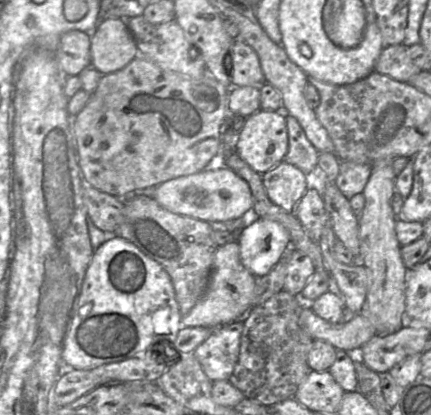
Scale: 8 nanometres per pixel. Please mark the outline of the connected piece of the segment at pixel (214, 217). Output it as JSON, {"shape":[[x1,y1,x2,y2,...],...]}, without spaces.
{"shape":[[218,159,214,165,198,173,171,179,156,187,153,198,168,211,209,223,219,223,249,216,253,197,248,183]]}

